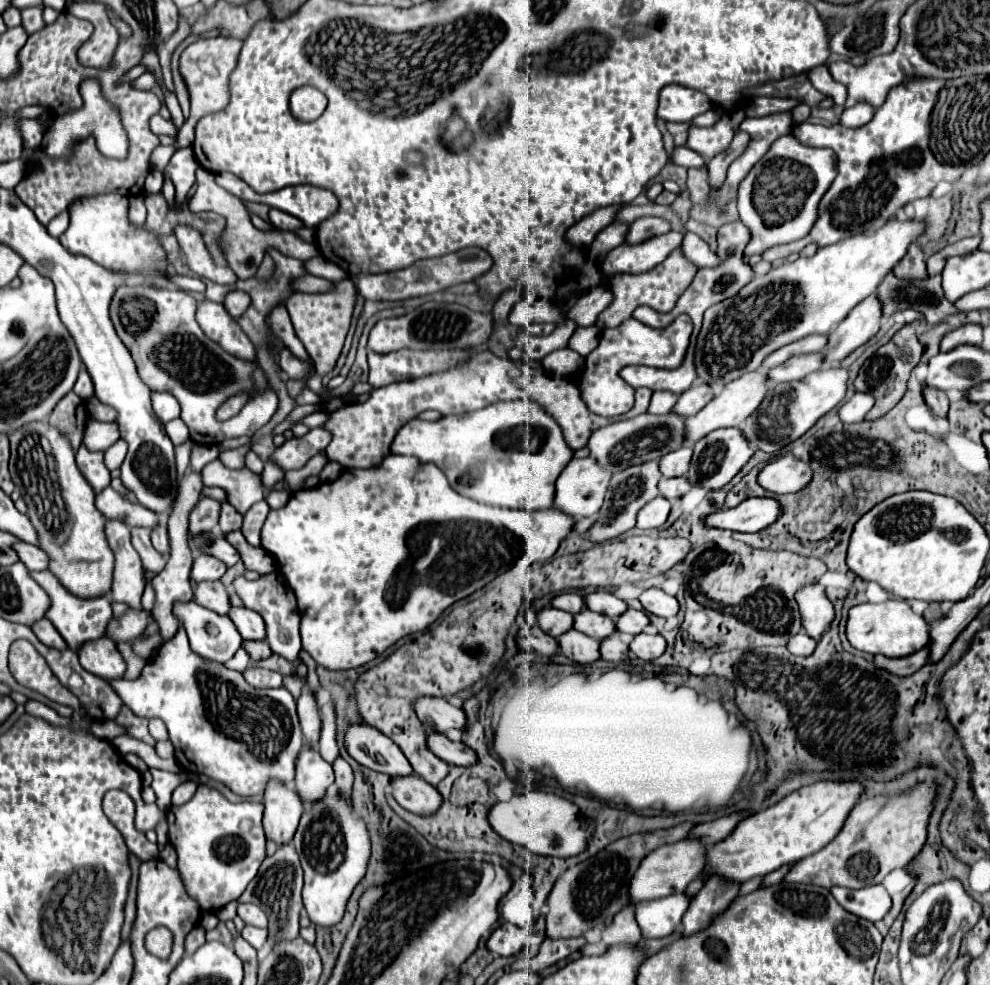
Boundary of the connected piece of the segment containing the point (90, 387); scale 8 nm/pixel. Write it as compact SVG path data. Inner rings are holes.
M84 366L80 368L80 378L78 378L76 386L74 386L74 392L76 392L80 398L90 398L90 396L94 394L94 384L92 384L90 374L88 374L88 370L86 370Z

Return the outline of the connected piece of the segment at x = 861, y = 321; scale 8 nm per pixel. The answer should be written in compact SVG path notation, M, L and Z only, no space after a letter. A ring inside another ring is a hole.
M870 294L840 322L828 336L828 346L824 348L824 358L826 362L832 360L842 360L846 358L854 348L866 344L882 324L882 310L880 310L880 300L876 294Z

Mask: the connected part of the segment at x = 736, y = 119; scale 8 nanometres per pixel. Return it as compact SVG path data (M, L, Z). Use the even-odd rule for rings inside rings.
M732 110L732 112L724 112L714 126L698 128L692 124L688 128L686 146L702 154L706 160L710 160L728 148L728 144L734 138L734 126L738 126L742 120L744 120L744 112Z

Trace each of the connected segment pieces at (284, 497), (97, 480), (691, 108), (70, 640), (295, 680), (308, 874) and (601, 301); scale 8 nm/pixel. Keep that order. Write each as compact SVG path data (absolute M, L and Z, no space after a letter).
M271 491L266 495L266 501L270 508L281 508L290 499L290 494L287 491Z
M80 446L80 450L76 452L76 464L96 494L110 484L110 472L104 466L102 452L90 452L84 446Z
M668 84L660 90L660 100L658 100L656 114L664 122L692 122L694 116L698 116L706 110L710 110L710 98L700 90L686 88L686 86L680 86L680 84Z
M50 570L32 572L32 578L46 590L48 598L52 600L52 606L48 608L46 618L56 626L56 630L66 640L70 650L78 650L86 640L96 640L96 638L104 636L106 626L112 618L112 602L108 596L104 596L104 598L76 598L74 594L68 594L68 590L64 590L64 586L60 586L60 580Z
M292 672L290 676L286 676L284 678L284 688L288 688L290 690L290 694L294 696L294 698L298 698L300 696L300 690L306 686L306 678L302 678L302 676L298 676L296 672Z
M330 792L324 800L304 810L292 842L304 868L302 898L310 922L314 926L330 928L340 922L354 886L366 874L366 862L370 858L370 838L366 824L356 816L350 802Z
M604 286L590 288L582 298L574 302L574 306L568 310L568 318L576 326L592 326L596 322L596 316L612 302L612 294Z

